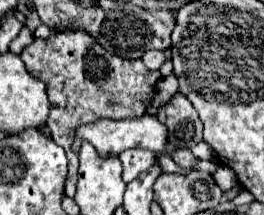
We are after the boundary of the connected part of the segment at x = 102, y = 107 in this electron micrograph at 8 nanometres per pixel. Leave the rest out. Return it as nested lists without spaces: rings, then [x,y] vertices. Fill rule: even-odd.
[[[80,30],[54,32],[46,40],[34,38],[32,44],[22,50],[20,58],[24,60],[28,72],[46,84],[46,94],[52,104],[46,128],[50,130],[52,140],[66,150],[68,178],[64,184],[64,194],[72,198],[78,180],[78,156],[72,150],[72,142],[76,138],[78,126],[98,118],[122,120],[142,116],[146,112],[146,104],[156,92],[156,82],[162,76],[160,72],[146,70],[140,60],[124,60],[106,52],[100,44],[92,42],[86,32]]]

